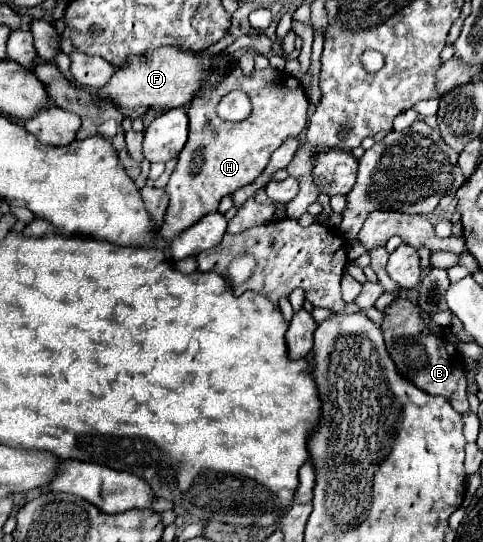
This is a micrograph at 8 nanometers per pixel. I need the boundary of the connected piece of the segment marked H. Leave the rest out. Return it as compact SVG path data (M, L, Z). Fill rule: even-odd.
M233 64L219 86L195 96L187 106L189 140L181 150L177 168L165 188L169 194L169 208L159 228L161 238L171 242L179 232L215 212L223 196L229 196L241 186L251 184L265 170L271 154L287 138L297 138L303 132L307 124L307 106L309 102L299 80L271 66L265 70L255 70L251 76L243 76L241 68ZM231 90L243 90L253 104L251 116L237 124L225 122L215 114L219 100Z

